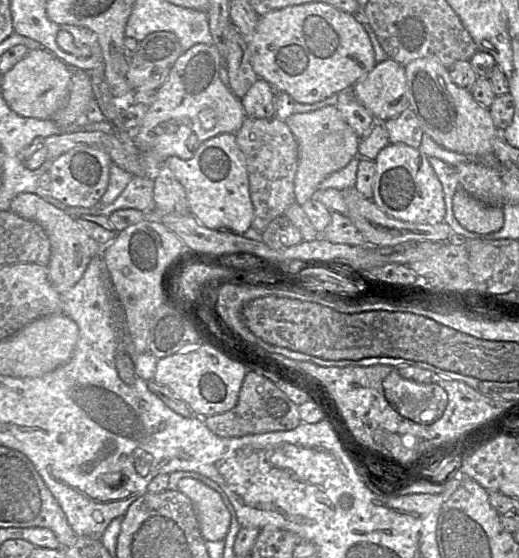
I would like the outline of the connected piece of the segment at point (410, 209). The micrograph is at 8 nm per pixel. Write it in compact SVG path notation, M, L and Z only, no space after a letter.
M390 143L374 161L376 172L372 200L383 212L397 220L416 224L444 221L446 208L443 187L425 154L403 143Z

